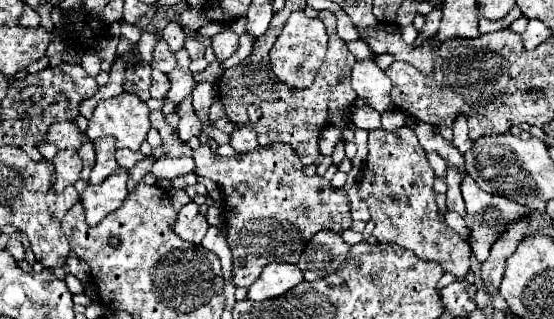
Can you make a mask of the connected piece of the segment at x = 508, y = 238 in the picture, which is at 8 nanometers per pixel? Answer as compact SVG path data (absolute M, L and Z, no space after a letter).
M528 218L514 222L506 228L506 232L502 234L502 238L492 246L490 258L482 264L482 280L484 280L484 288L490 294L498 294L502 276L504 276L504 268L506 268L506 260L508 256L516 250L516 246L520 244L522 238L526 238L530 234L530 222Z

